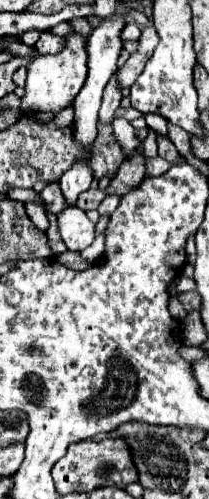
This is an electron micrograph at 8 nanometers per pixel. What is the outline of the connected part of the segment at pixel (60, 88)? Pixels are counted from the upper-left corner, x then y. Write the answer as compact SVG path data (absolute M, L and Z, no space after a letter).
M78 33L66 35L66 47L62 53L56 55L42 55L28 65L28 79L26 79L26 93L22 97L21 109L36 109L48 113L60 113L68 105L72 105L78 89L82 89L86 81L86 51L84 51L84 37Z

